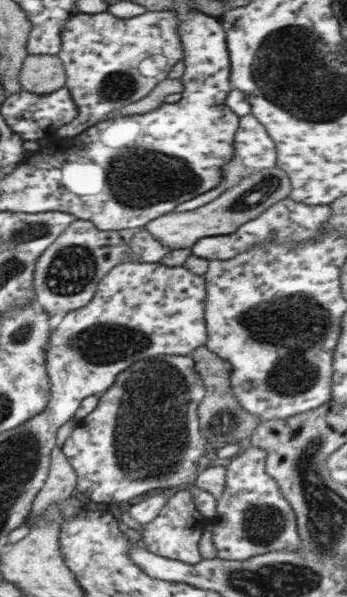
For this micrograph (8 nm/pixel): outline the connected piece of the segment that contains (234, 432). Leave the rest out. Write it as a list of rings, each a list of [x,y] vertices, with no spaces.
[[[206,346],[197,348],[190,353],[191,359],[195,362],[195,369],[201,376],[206,388],[206,396],[198,407],[200,431],[210,442],[220,442],[220,445],[231,445],[236,447],[240,441],[247,442],[248,438],[254,433],[256,427],[261,422],[260,418],[252,415],[246,409],[240,407],[238,401],[234,399],[230,391],[231,366],[217,357],[214,352],[209,351]]]

